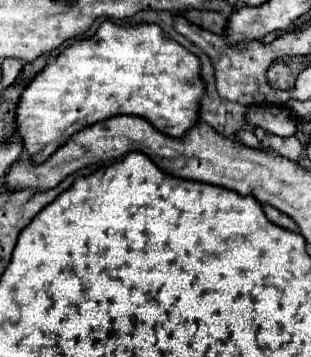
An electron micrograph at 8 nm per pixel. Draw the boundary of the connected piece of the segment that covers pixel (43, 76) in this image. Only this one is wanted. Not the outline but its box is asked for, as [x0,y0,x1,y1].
[16,21,204,163]

